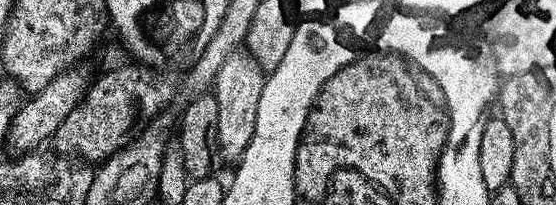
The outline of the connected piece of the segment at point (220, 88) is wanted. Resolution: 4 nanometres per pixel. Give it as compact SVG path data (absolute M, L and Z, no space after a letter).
M239 47L232 51L232 55L228 55L228 59L224 59L224 67L220 67L220 71L214 80L213 94L216 99L216 135L218 136L218 149L220 157L230 163L236 163L244 155L244 151L248 147L248 143L252 143L252 135L256 131L256 111L260 111L260 95L264 91L264 83L268 76L267 70L260 67L260 63L250 54L245 47Z

